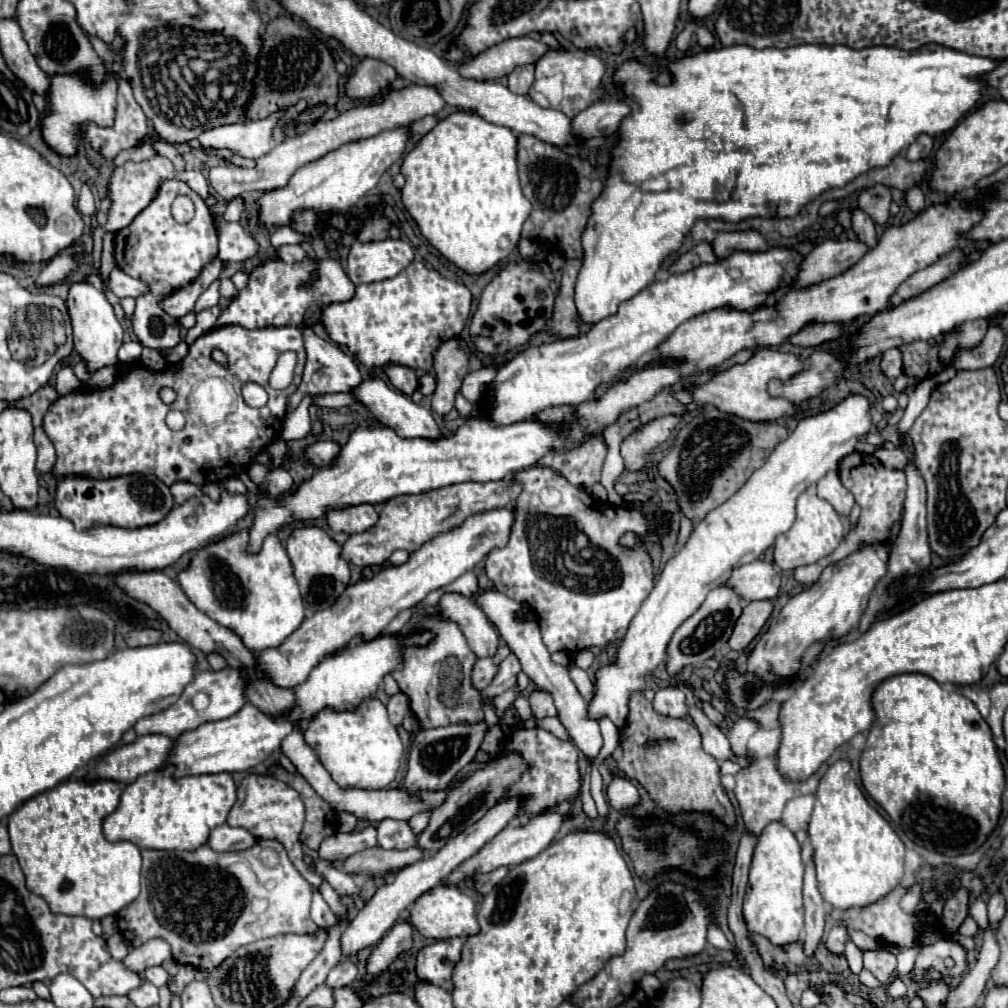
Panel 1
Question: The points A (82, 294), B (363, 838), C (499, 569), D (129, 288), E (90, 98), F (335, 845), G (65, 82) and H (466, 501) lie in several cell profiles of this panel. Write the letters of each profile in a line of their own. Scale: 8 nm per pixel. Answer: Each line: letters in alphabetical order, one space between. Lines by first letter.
A
B F
C
D
E G
H

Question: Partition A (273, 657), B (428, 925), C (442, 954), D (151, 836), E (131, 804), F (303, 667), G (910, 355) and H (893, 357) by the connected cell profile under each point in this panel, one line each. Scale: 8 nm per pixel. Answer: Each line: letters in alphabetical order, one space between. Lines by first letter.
A F
B
C
D E
G
H

